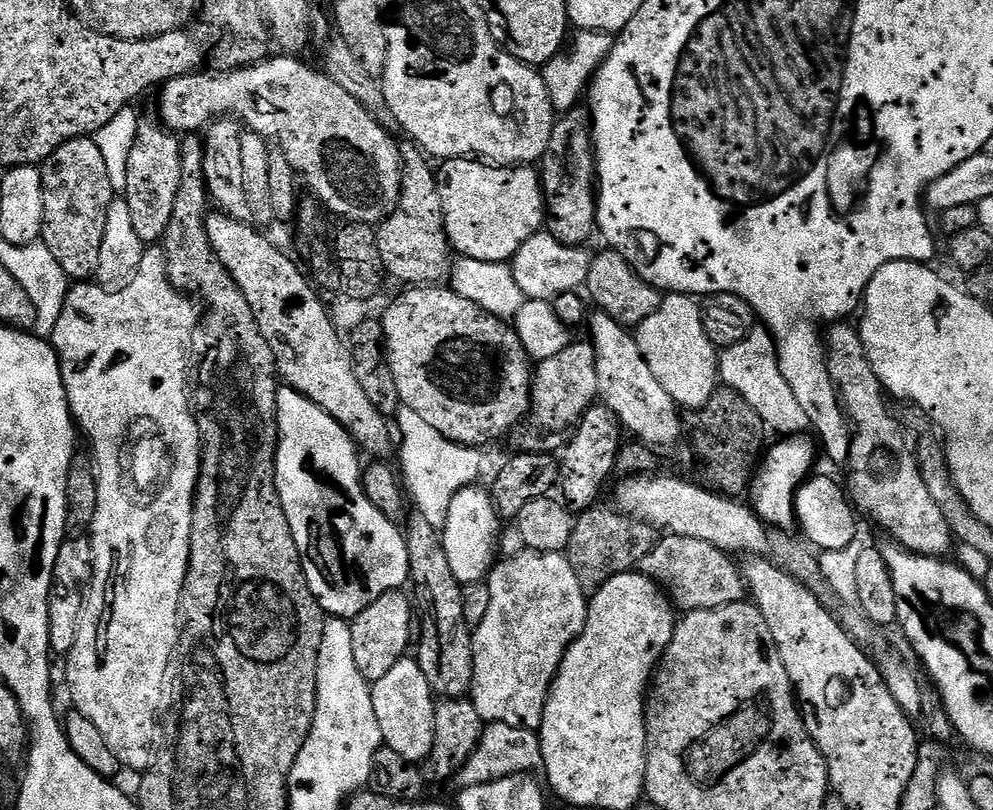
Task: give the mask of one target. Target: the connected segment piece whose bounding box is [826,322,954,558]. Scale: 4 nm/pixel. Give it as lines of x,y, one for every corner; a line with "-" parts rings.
837,322
831,325
826,332
826,355
830,382
834,382
836,397
840,400
840,406
850,425
851,444
846,461
846,469
848,468
846,492
855,511
861,517
869,516
886,535
892,536
888,538
906,551
916,552
919,556
947,557
954,548
952,531
950,526
946,526
946,518
942,518
938,506
934,503
934,498
930,498
930,492
926,490
926,484
922,482
920,467
916,462
915,451
910,447
910,440
908,444
899,422
892,417
892,412
884,401
886,399
884,387
880,385
880,379
870,366
859,331
853,325
851,328
848,322

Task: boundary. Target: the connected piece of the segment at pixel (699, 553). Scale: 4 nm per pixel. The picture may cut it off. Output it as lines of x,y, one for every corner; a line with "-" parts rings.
664,534
657,539
654,550
642,558
638,571
656,581
673,605
687,614
738,604
745,599
744,578
738,564
732,560
735,559
729,553
710,546
710,542
702,542
702,538

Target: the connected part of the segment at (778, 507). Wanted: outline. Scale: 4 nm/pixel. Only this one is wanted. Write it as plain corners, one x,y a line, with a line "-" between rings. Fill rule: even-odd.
807,435
790,436
777,439
777,444
772,449
769,447
763,453
762,459
758,464
758,471
754,476
754,487
751,489
751,507
765,525
779,530
785,534
791,533
797,527
795,510
796,491
801,484
809,479
812,471
812,463
818,456
818,448
811,439
808,441
-
769,451
769,452
768,452
-
810,471
810,472
808,472
-
756,488
756,489
755,489

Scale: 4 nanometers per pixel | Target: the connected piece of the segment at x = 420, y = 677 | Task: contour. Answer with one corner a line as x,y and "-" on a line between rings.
405,658
394,662
393,668
378,678
372,685
372,702
374,704
374,718
378,718
378,730
381,741
402,758
406,758
412,764
420,764
430,754
434,746
434,710
438,700
434,695
430,682
426,682
426,674
422,674
422,666
419,659

